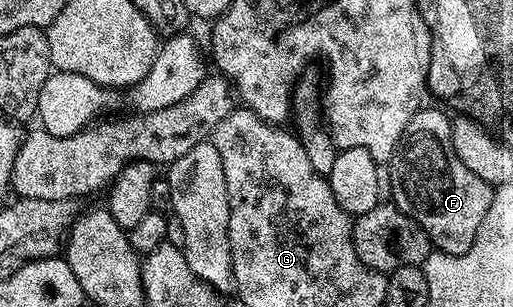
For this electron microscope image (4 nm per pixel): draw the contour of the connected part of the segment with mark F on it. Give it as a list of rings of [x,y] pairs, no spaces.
[[[419,108],[413,119],[409,119],[395,156],[389,162],[390,200],[427,232],[438,252],[459,257],[473,247],[477,231],[495,198],[495,189],[457,159],[451,138],[452,118],[439,109],[427,108]]]

